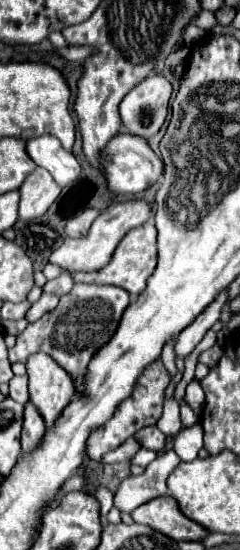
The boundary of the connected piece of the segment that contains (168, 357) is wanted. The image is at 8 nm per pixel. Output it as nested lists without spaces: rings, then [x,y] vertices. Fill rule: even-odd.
[[[174,336],[170,342],[166,342],[166,346],[164,346],[164,350],[162,350],[162,362],[164,362],[164,366],[168,366],[168,370],[172,372],[172,376],[176,374],[176,364],[174,364],[174,344],[176,344],[176,336]]]

